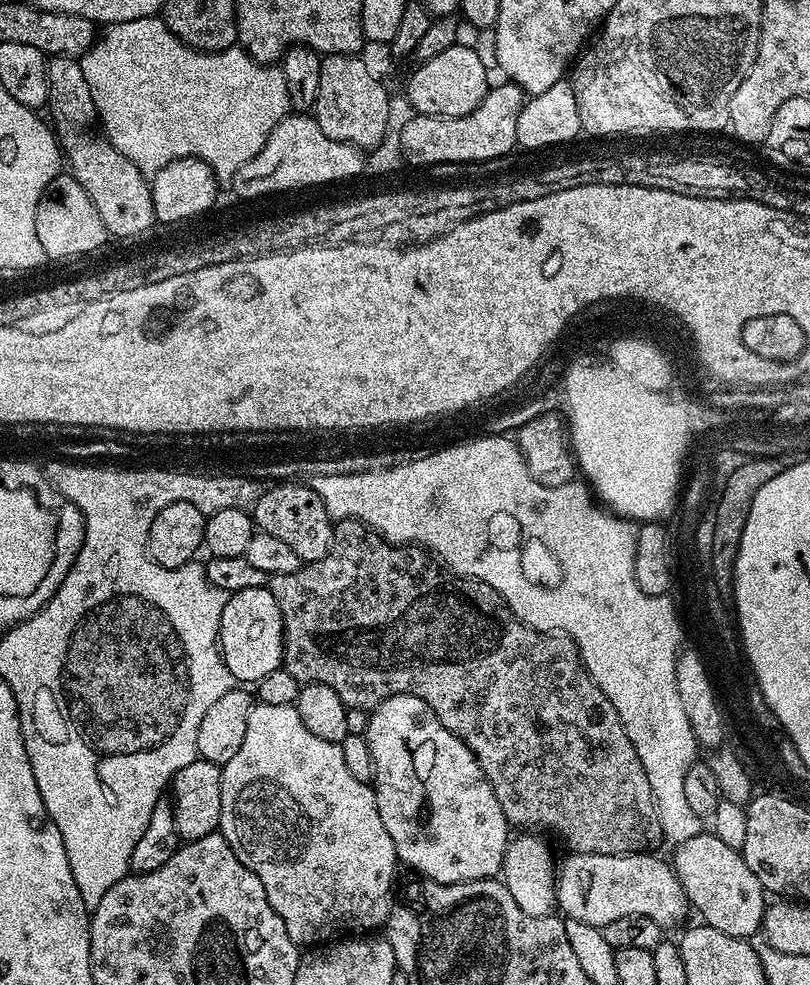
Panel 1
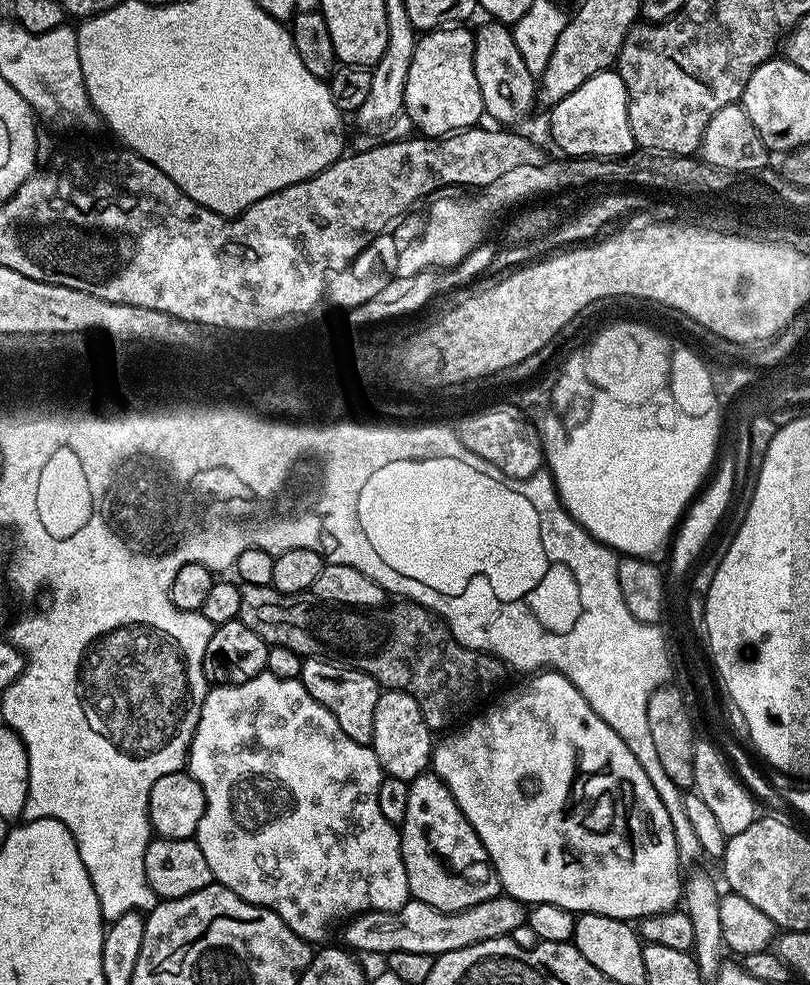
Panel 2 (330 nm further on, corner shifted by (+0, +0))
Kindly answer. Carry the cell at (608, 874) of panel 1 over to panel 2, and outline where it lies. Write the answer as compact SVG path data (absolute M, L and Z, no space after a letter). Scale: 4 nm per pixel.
M503 894L478 902L478 906L470 906L461 912L443 912L434 906L426 906L426 902L409 898L398 910L361 912L345 924L348 925L344 928L343 943L357 953L409 952L435 958L450 950L462 950L462 946L474 946L474 942L516 934L519 928L525 927L526 908L519 900Z

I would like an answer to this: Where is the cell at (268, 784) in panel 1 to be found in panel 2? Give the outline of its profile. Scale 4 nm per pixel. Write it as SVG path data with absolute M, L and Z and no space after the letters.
M262 671L241 684L224 682L221 685L221 688L209 687L202 702L198 726L194 730L192 745L188 747L186 761L186 770L206 794L206 810L198 822L194 839L210 866L213 881L234 890L238 898L278 914L278 918L282 918L282 922L286 922L294 934L309 942L322 939L324 931L339 916L351 918L359 916L361 912L393 912L403 906L410 898L410 893L406 882L406 866L402 862L400 830L397 825L386 822L378 806L382 769L374 750L369 745L354 742L354 738L346 738L342 726L338 726L338 718L334 718L334 714L330 714L322 702L310 698L306 686L298 678L276 678L274 674Z

